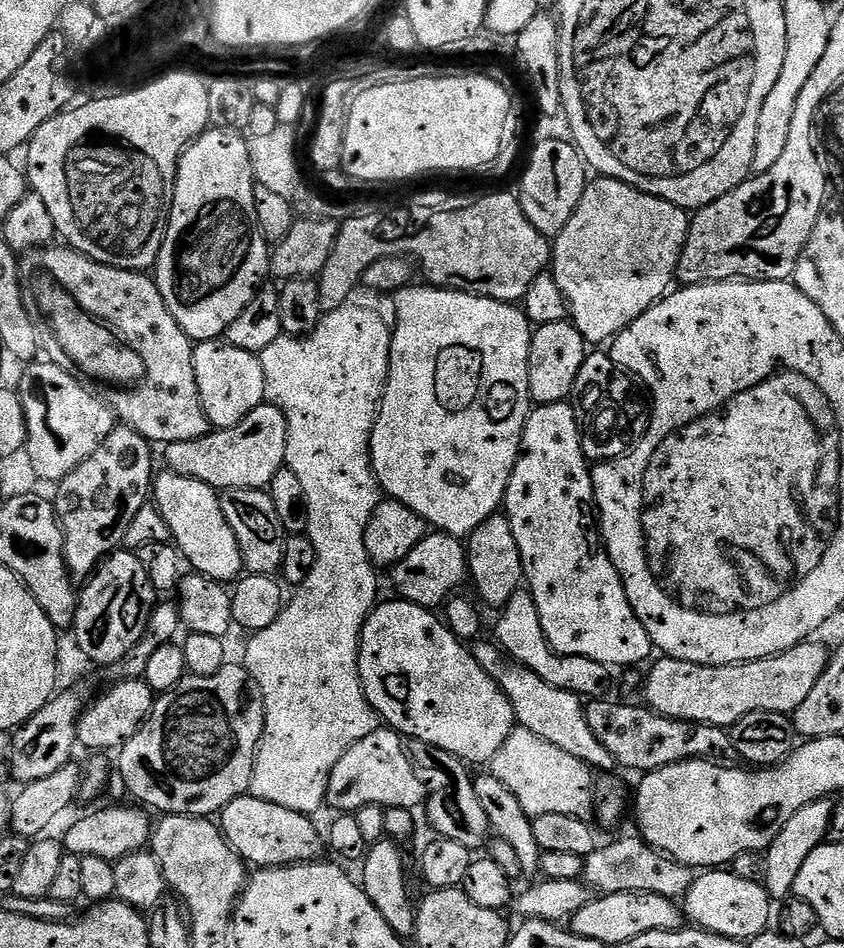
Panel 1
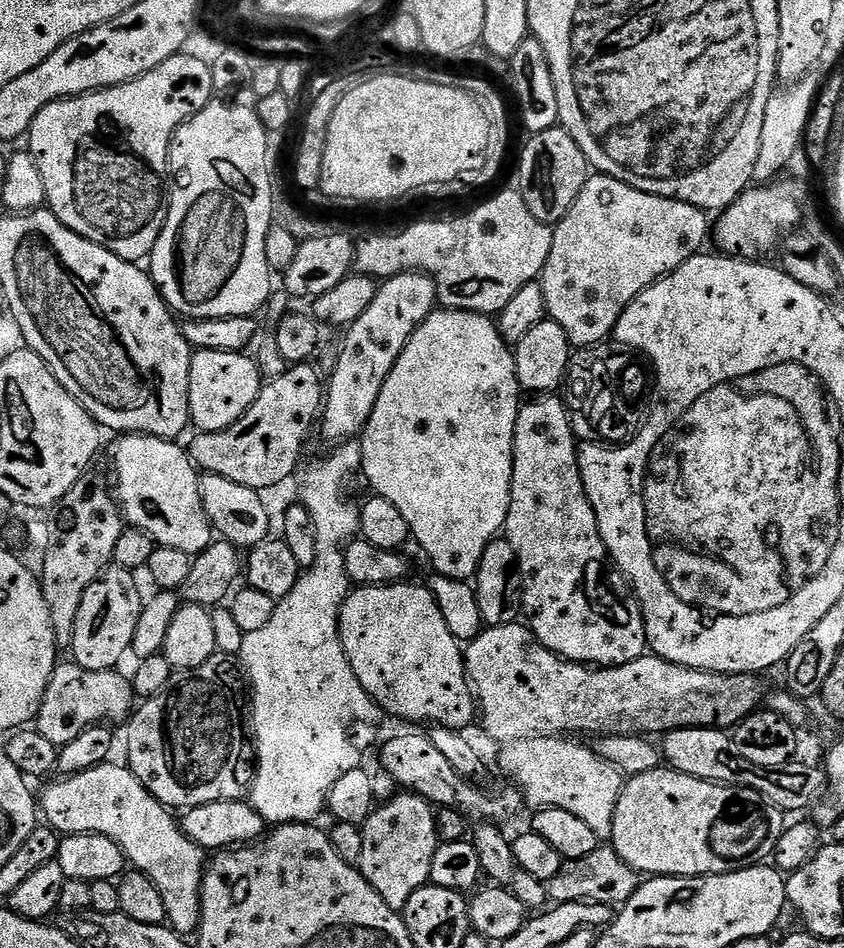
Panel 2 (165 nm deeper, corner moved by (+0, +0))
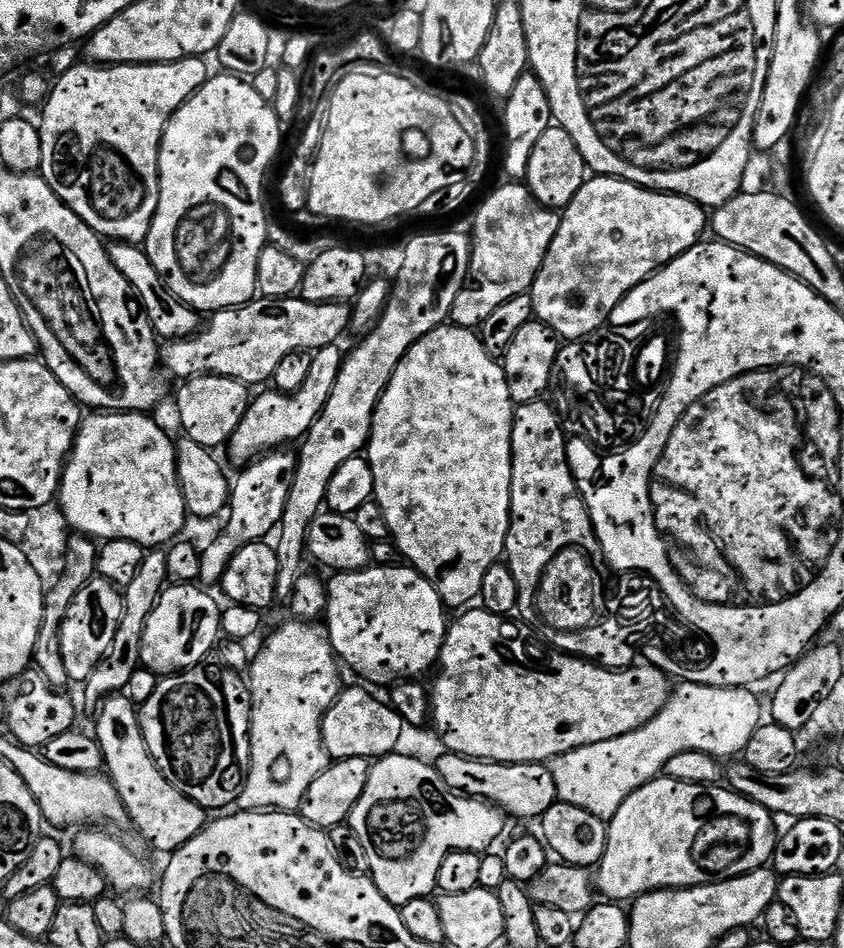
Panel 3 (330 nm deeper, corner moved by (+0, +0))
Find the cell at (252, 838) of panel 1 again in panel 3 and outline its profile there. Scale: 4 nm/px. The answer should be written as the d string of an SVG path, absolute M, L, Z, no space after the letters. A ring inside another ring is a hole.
M124 694L109 696L95 716L94 735L102 750L106 775L118 790L118 798L122 798L130 824L156 852L171 854L186 846L186 842L190 842L190 838L197 836L210 822L209 809L186 798L186 794L182 794L182 790L178 790L178 786L170 783L166 774L158 770L142 734L137 705Z

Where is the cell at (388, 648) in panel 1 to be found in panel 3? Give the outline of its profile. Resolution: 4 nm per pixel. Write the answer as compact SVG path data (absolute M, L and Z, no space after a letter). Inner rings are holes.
M369 566L358 570L357 572L337 572L331 579L327 581L328 586L328 610L326 613L326 631L328 634L328 641L332 644L332 651L336 653L337 661L345 669L348 668L352 672L357 672L364 681L369 685L372 684L385 684L391 686L397 682L408 682L413 678L424 678L428 671L431 673L433 669L440 663L440 651L444 645L444 639L448 633L448 626L450 623L449 613L446 611L444 599L438 594L438 590L434 590L432 583L411 566L403 566L404 568L376 568L377 566Z

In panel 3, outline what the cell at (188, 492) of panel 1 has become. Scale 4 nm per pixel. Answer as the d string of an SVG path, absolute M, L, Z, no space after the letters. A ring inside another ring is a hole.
M101 411L81 419L76 440L72 443L72 453L64 464L64 476L60 479L58 493L58 507L73 533L96 542L138 542L146 550L171 545L183 533L180 531L184 523L189 523L190 517L178 482L176 446L173 437L168 437L152 418L142 412Z

